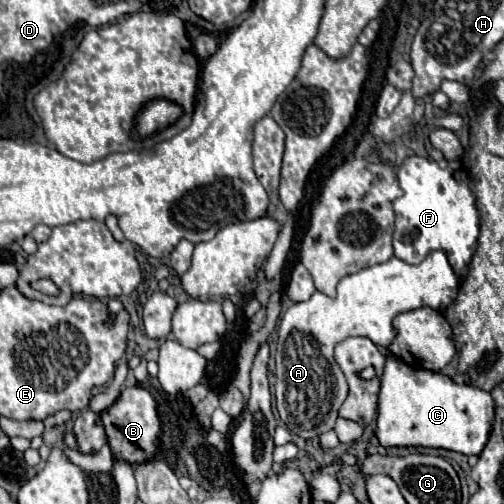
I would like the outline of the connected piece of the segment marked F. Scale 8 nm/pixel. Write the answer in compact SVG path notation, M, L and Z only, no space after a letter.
M408 156L396 170L398 176L398 186L402 188L402 196L392 202L396 220L394 220L394 256L408 262L408 264L420 264L428 252L442 250L448 254L450 264L456 268L458 276L464 278L468 272L468 264L476 252L476 240L478 240L478 230L480 230L480 220L478 220L478 210L474 202L474 194L468 188L468 174L464 172L462 164L456 162L430 162L430 158L424 156Z

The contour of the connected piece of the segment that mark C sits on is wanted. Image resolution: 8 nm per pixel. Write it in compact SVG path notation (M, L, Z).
M388 356L378 398L378 440L382 446L446 448L466 456L480 454L488 442L494 420L494 400L486 390L456 384L448 376L410 368L396 356Z

